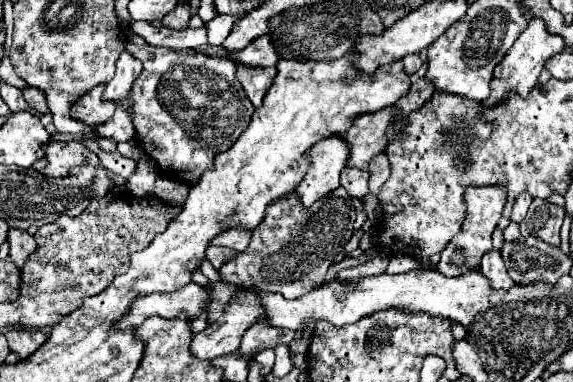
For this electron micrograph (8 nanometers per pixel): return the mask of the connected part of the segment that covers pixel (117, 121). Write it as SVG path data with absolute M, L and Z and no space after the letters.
M117 106L115 114L101 126L95 128L99 132L99 136L105 136L105 138L113 138L115 142L129 142L135 138L135 128L133 128L133 122L129 118L129 114Z

